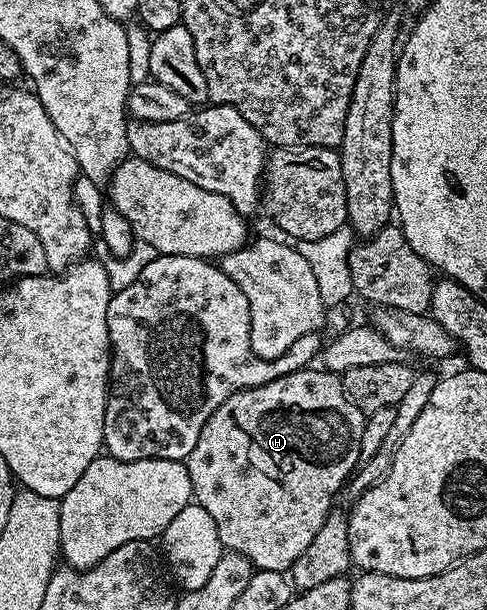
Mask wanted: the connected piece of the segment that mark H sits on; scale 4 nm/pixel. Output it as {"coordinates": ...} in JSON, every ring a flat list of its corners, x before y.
{"coordinates":[[307,367,284,375,280,379,272,379,272,383,264,383,260,387,242,389,233,393,204,423,204,431,200,431,200,439,196,439,196,447,186,456,188,475,192,479,194,488,193,500,212,515,216,523,216,531,220,531,220,543,223,550,231,553,244,555,251,561,255,570,276,571,286,573,308,551,308,543,316,539,316,531,324,527,324,519,335,508,334,496,343,492,344,486,350,480,355,469,360,464,360,435,364,435,364,423,366,417,359,409,346,398,346,392,342,386,342,379,339,374,328,373,321,367]]}

